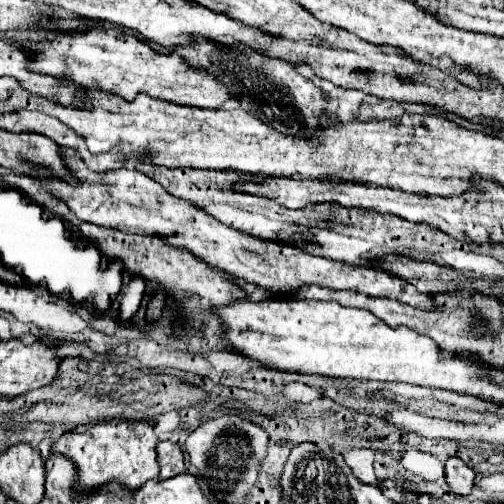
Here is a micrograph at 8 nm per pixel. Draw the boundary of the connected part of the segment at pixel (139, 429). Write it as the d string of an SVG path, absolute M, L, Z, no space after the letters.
M118 420L116 424L94 424L84 434L66 432L52 444L50 452L62 454L74 462L76 476L72 484L72 496L86 496L112 480L120 482L128 490L138 490L148 480L156 480L160 472L156 460L156 444L158 438L154 434L154 426L148 422Z

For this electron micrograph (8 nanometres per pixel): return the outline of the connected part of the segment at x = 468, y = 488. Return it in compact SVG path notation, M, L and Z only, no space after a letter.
M460 458L446 460L446 482L456 496L468 496L472 492L474 476L476 472L470 466L466 466Z

